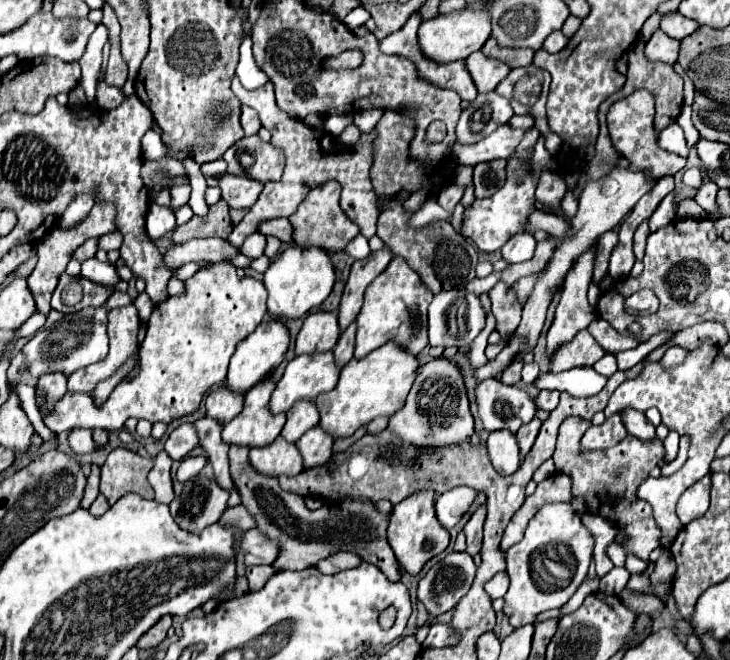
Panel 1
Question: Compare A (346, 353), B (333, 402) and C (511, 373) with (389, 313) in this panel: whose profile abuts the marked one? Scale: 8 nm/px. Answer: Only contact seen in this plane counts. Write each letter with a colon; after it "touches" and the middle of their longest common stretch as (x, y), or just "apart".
A: touches (354, 338)
B: touches (386, 342)
C: apart

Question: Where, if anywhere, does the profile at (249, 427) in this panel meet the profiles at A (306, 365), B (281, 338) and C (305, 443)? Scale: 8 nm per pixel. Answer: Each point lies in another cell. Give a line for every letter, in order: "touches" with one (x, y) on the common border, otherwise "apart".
A: touches (269, 401)
B: touches (257, 382)
C: apart

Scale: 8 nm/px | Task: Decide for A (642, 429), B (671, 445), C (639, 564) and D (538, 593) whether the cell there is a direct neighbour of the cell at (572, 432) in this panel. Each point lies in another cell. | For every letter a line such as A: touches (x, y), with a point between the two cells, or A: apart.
A: touches (640, 438)
B: touches (663, 450)
C: touches (638, 556)
D: touches (584, 501)

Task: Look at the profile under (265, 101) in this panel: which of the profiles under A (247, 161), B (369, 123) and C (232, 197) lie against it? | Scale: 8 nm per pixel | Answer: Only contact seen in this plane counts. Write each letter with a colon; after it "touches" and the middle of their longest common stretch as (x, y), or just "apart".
A: touches (284, 162)
B: touches (369, 131)
C: touches (257, 197)

